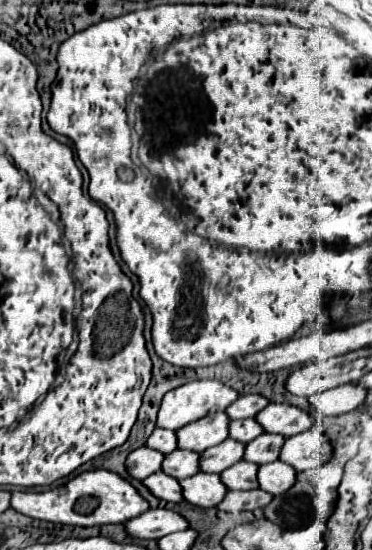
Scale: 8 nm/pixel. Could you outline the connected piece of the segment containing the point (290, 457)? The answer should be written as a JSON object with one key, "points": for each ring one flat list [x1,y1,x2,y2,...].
{"points":[[312,426,310,430,290,436,284,440,280,460,290,464,296,472,322,466,332,456,332,446,322,428]]}

